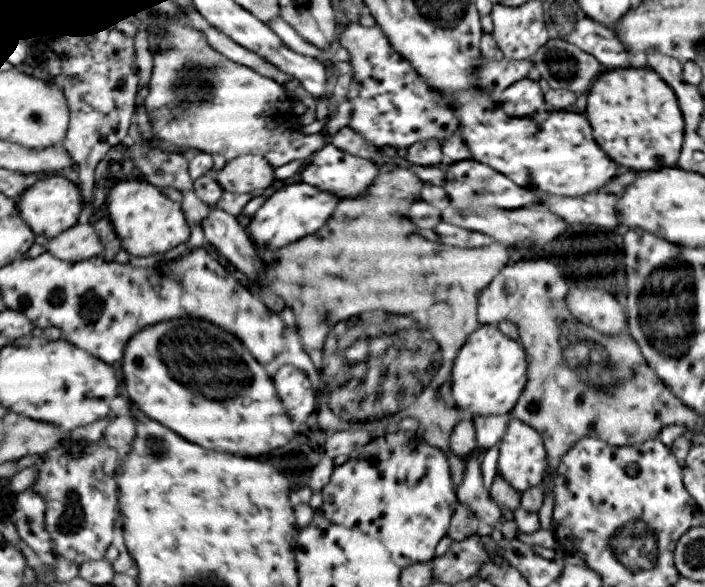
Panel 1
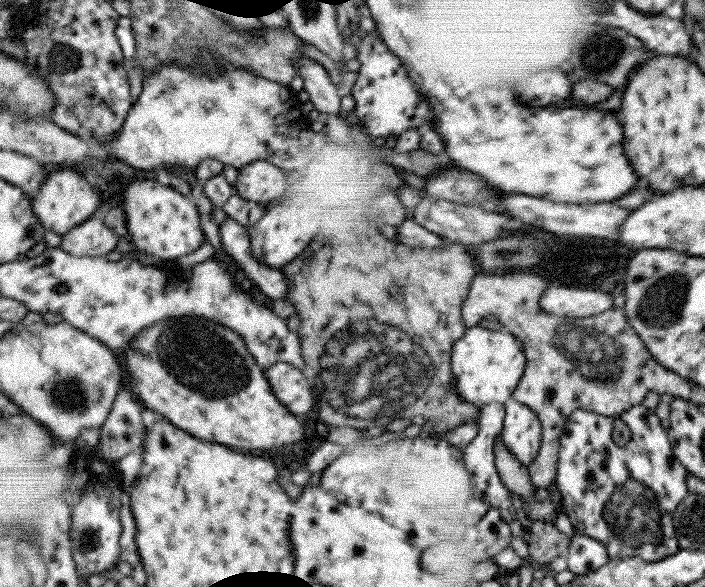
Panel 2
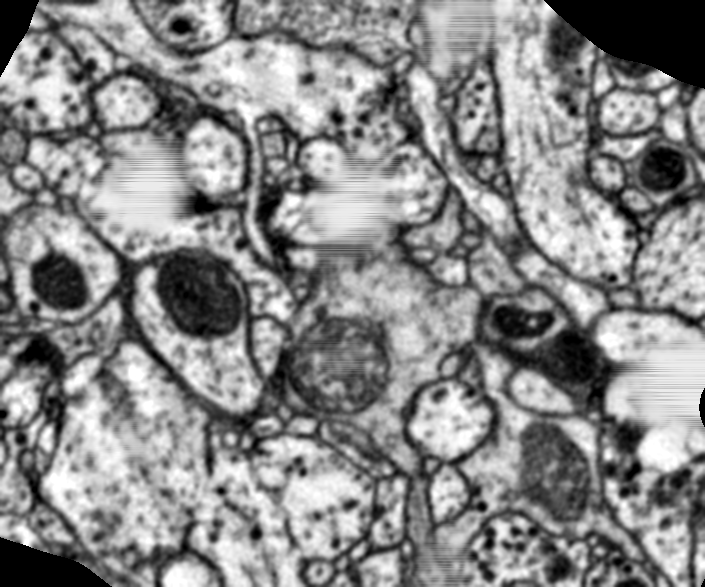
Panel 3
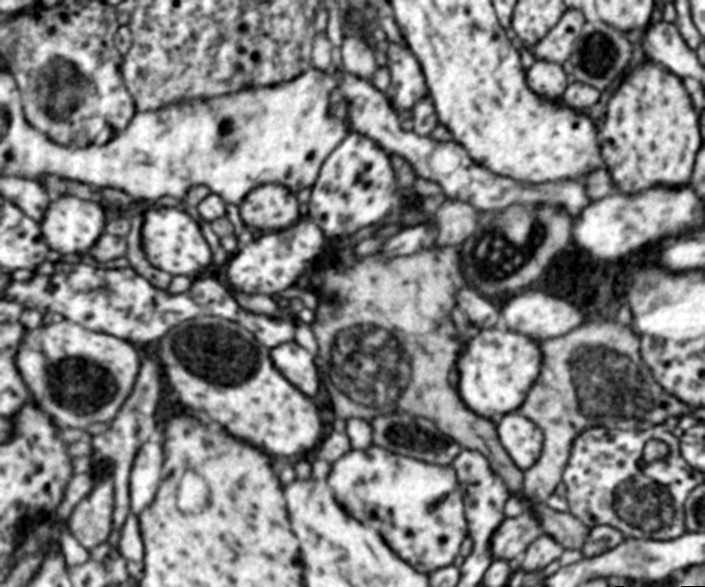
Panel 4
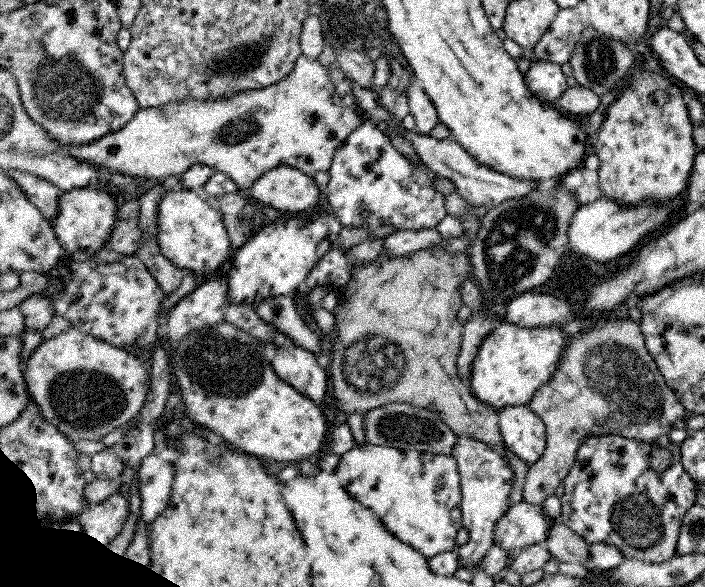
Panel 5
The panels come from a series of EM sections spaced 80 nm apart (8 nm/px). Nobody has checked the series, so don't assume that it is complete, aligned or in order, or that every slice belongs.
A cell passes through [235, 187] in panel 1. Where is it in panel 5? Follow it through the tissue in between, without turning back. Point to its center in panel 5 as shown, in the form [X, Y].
[288, 190]

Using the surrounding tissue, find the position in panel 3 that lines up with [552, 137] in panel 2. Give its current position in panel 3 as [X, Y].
[591, 221]

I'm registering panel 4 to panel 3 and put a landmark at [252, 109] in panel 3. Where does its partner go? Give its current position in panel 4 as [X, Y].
[180, 184]

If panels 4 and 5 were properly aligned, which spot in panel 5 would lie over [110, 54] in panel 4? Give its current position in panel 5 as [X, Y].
[112, 54]

